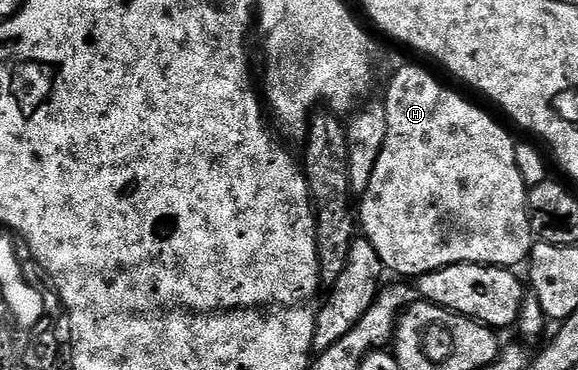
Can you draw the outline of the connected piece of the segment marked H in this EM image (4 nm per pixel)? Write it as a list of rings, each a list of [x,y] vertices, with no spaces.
[[[408,64],[400,68],[392,76],[388,84],[388,93],[382,96],[386,106],[386,143],[382,145],[382,154],[378,154],[378,162],[374,166],[374,174],[370,177],[370,186],[366,186],[364,195],[358,200],[358,224],[362,229],[363,239],[378,250],[378,258],[384,263],[389,273],[397,272],[397,277],[413,276],[419,278],[455,264],[487,264],[494,268],[515,269],[515,264],[523,265],[532,254],[534,237],[528,221],[528,185],[522,182],[522,174],[518,174],[516,165],[517,141],[491,116],[483,112],[476,104],[471,104],[464,96],[451,92],[444,84],[439,84],[424,68],[415,68]]]

